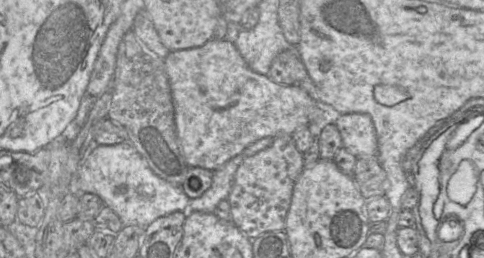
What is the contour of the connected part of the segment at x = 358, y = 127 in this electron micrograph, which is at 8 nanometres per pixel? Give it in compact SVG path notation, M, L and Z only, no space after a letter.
M363 113L338 115L335 119L343 147L356 158L377 157L378 141L371 117Z

